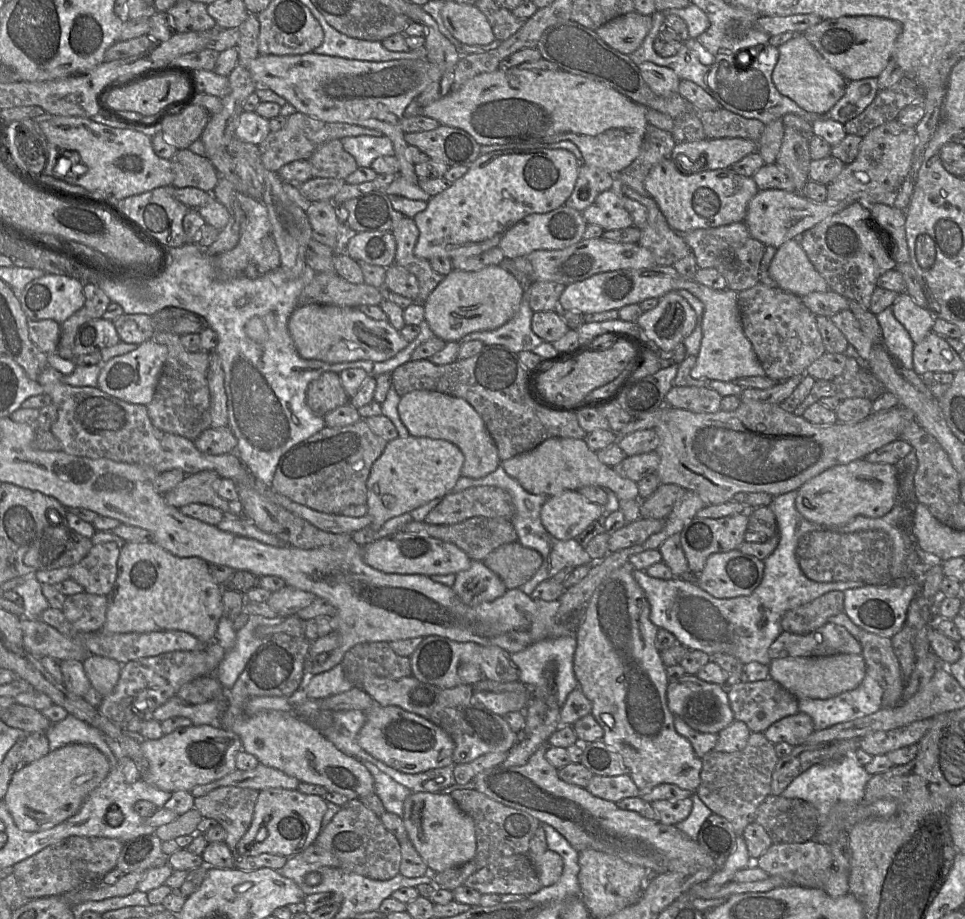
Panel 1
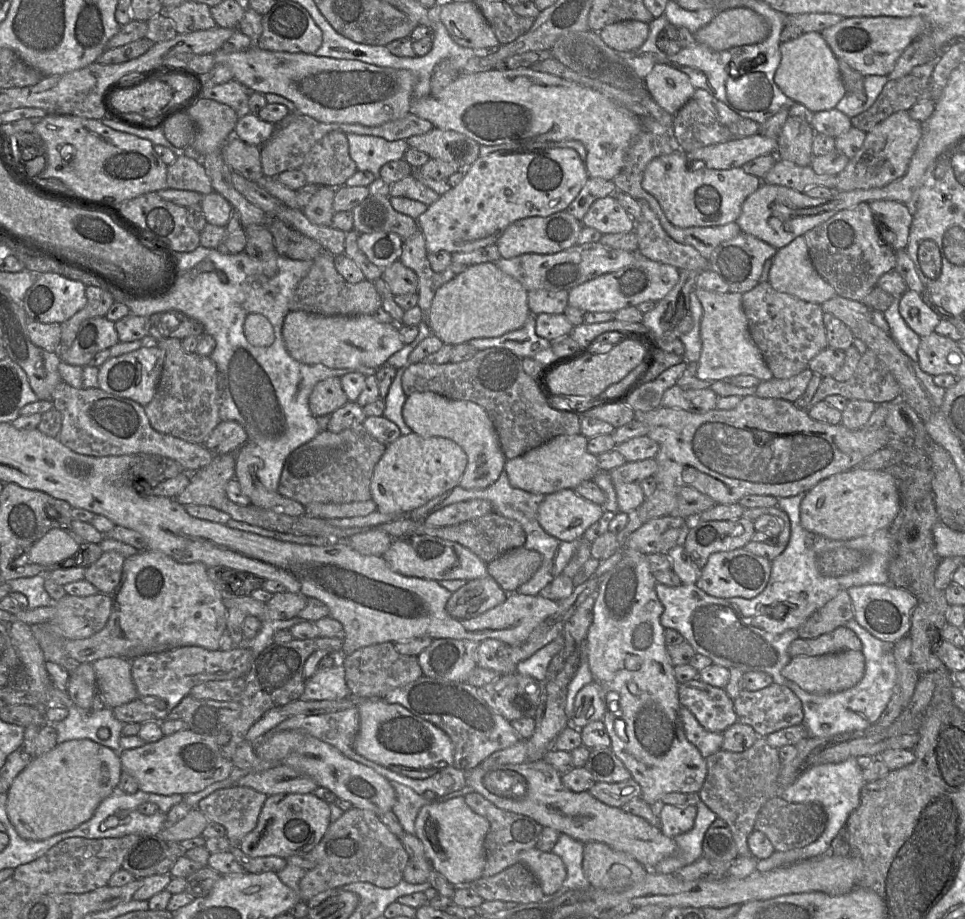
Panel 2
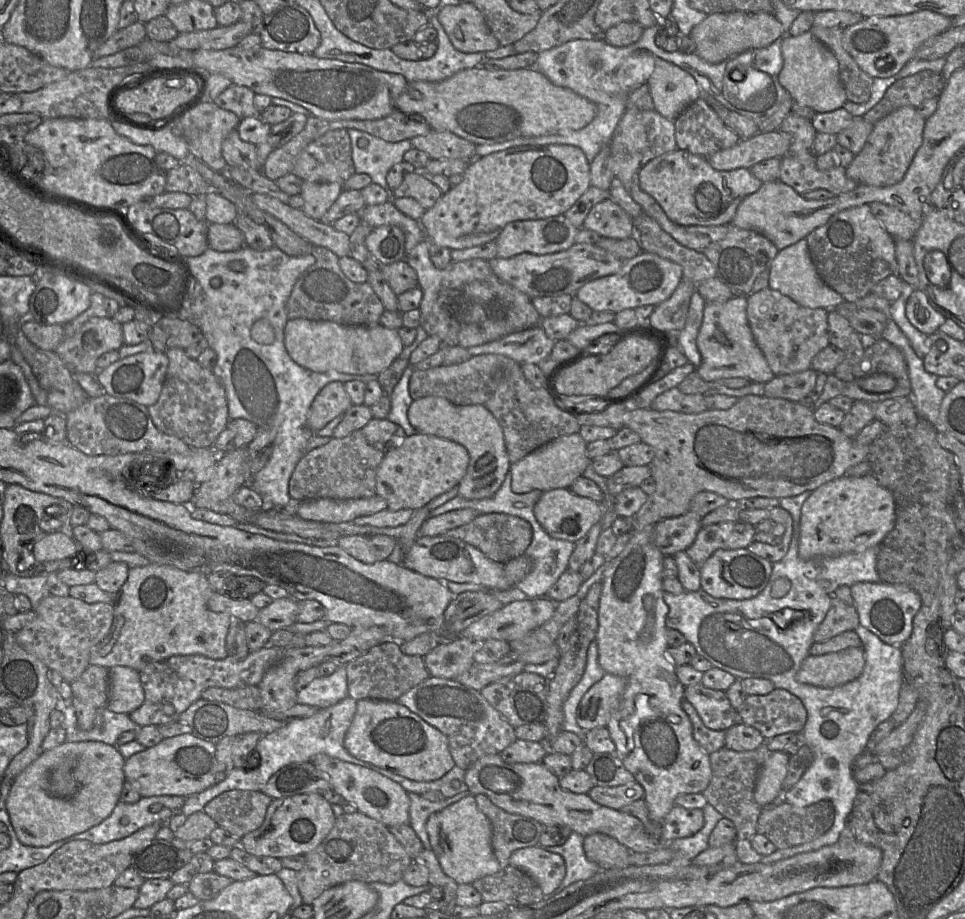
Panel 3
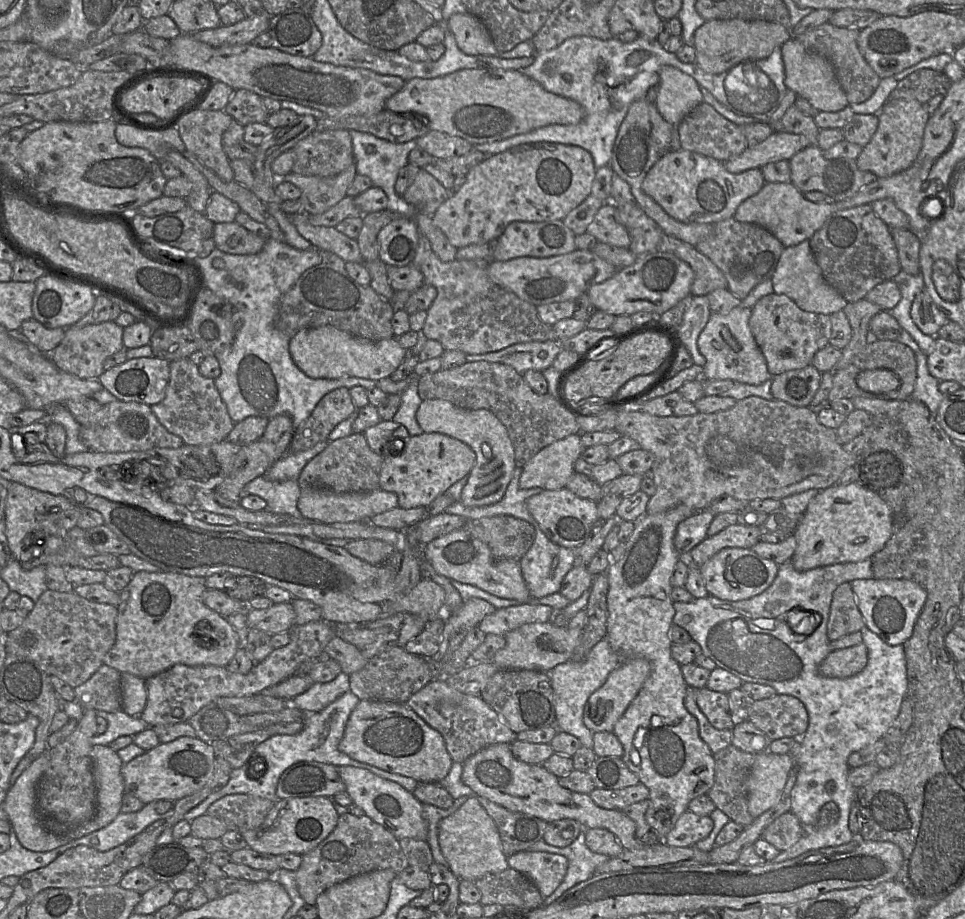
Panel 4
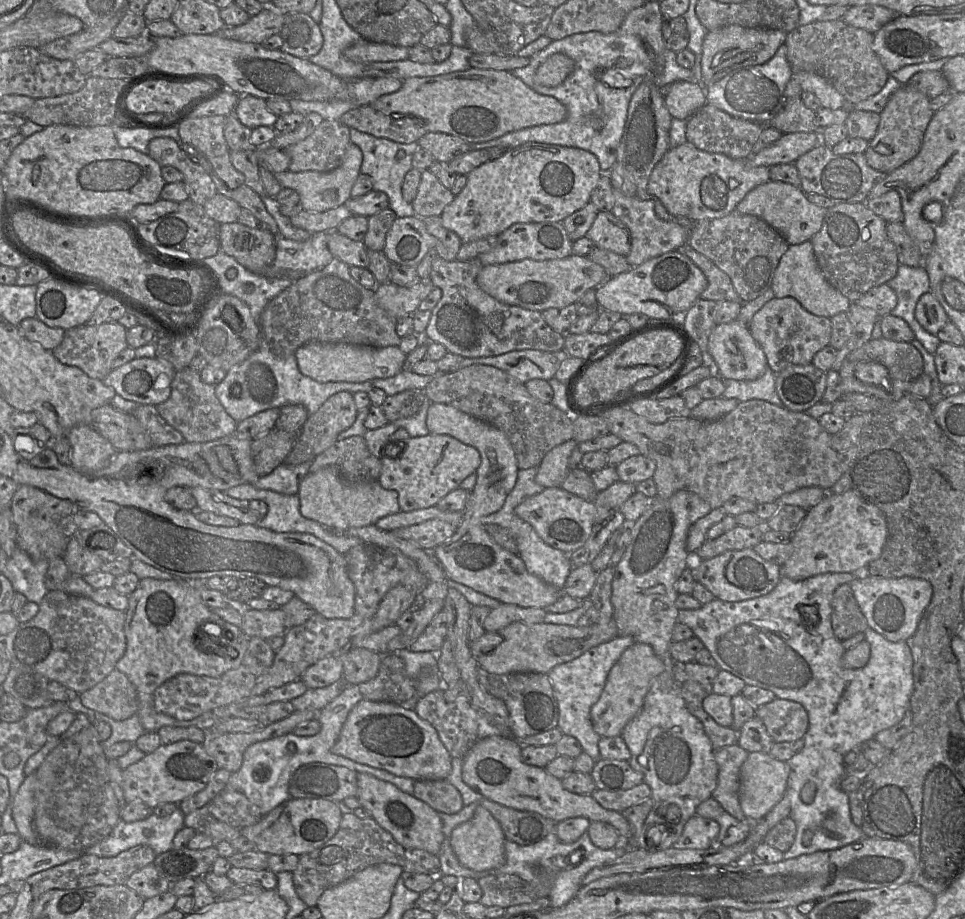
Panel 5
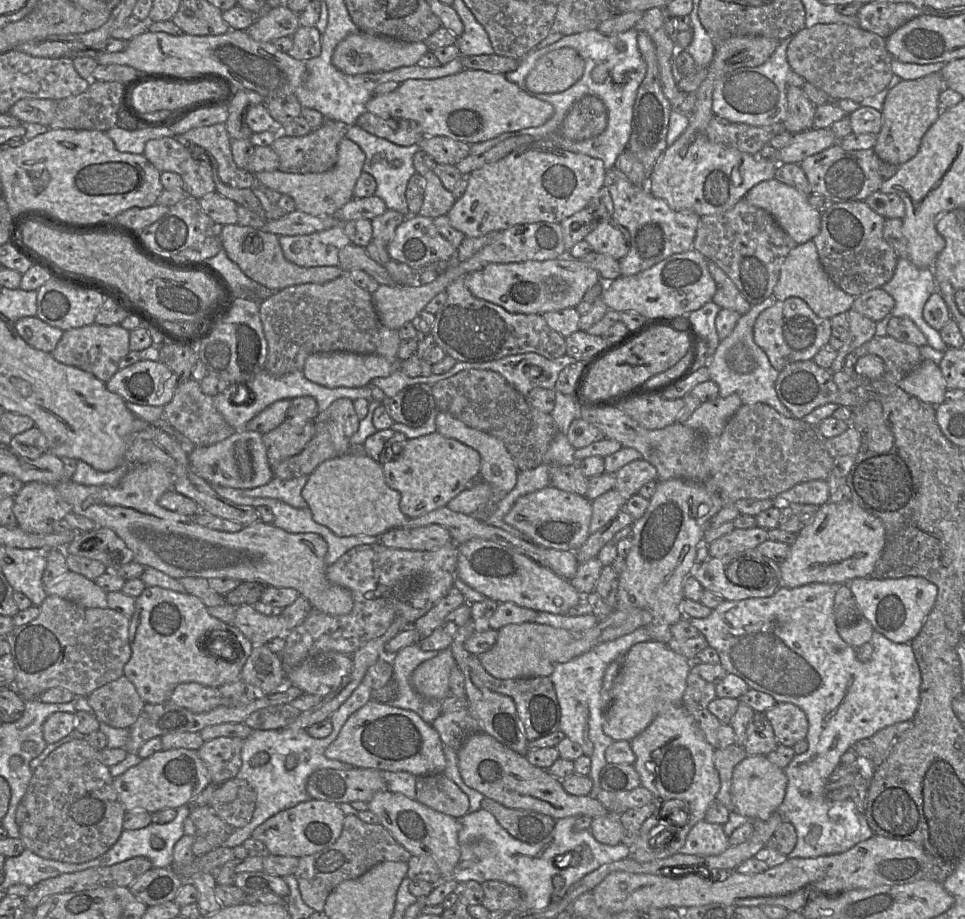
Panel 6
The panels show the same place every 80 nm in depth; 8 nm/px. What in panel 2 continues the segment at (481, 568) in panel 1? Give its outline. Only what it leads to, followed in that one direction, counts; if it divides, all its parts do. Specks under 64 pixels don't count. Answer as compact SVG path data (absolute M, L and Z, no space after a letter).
M487 575L469 580L453 592L446 604L448 614L458 620L475 618L502 604L508 593Z

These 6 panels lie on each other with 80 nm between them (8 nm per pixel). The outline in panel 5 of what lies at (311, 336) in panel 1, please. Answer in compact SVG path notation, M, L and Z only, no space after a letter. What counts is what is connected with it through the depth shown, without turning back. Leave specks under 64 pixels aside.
M312 342L294 353L300 372L318 382L365 382L389 378L402 370L406 354L398 346L373 347L346 343Z

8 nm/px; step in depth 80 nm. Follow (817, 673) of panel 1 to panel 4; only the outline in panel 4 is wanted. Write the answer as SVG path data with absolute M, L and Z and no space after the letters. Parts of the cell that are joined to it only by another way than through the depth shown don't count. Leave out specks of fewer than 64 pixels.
M864 643L835 650L819 666L821 675L845 679L861 672L867 665L868 653Z

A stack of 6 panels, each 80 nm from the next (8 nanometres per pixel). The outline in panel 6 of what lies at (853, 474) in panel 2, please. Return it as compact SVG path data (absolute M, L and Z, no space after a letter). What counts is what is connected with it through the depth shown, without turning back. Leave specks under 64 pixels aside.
M852 499L844 503L826 503L814 519L796 536L790 552L779 565L781 586L795 588L810 583L850 583L855 578L869 577L885 546L885 528L881 520L861 508Z

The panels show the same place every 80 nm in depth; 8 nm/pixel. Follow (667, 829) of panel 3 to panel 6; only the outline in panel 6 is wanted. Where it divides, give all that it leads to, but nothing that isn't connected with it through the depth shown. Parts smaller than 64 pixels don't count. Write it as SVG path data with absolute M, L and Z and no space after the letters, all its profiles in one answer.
M698 822L689 832L681 853L691 855L720 855L730 847L723 825Z

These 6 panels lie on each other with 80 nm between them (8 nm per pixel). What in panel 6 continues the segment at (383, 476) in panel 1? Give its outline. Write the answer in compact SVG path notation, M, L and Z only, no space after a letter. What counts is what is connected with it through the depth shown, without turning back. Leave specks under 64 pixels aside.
M437 431L394 443L385 452L394 453L393 458L381 464L385 481L400 493L400 510L407 518L446 506L480 473L481 456L475 449Z

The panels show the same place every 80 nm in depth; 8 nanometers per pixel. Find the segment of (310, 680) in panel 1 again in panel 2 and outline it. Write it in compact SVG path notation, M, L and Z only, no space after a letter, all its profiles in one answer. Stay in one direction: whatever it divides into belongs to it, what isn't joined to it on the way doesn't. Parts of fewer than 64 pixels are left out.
M342 664L331 669L316 672L305 681L304 691L299 700L336 700L350 695L345 681L345 670Z

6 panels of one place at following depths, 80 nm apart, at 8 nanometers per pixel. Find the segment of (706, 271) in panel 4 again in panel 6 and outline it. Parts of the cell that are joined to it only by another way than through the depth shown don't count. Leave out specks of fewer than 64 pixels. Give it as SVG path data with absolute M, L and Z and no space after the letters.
M708 261L707 266L716 284L712 301L721 308L734 310L740 315L746 314L752 305L742 296L733 281L714 262Z

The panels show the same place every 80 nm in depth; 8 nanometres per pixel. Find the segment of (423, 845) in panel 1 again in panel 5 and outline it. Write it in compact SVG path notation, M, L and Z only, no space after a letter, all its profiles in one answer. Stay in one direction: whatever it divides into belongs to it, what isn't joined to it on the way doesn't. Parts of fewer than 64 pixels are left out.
M480 804L470 820L453 829L449 840L459 862L476 872L494 870L505 863L504 832Z

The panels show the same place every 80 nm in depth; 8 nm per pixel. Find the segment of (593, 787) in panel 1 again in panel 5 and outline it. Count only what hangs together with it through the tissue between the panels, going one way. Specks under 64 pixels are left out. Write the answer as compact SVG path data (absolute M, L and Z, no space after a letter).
M644 782L628 790L607 791L596 788L592 797L604 808L617 812L651 797L651 788Z

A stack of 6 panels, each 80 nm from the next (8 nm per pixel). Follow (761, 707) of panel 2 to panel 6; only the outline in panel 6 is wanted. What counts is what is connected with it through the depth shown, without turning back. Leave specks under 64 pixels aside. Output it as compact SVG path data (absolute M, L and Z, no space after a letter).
M775 703L765 711L779 744L792 747L808 732L808 719L802 709L791 703Z

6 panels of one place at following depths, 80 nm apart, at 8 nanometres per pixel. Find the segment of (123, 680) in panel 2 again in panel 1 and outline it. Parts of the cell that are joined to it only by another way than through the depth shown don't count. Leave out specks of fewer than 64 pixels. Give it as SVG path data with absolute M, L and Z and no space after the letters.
M91 655L82 664L92 687L101 694L102 698L114 690L120 677L122 664L98 655Z

